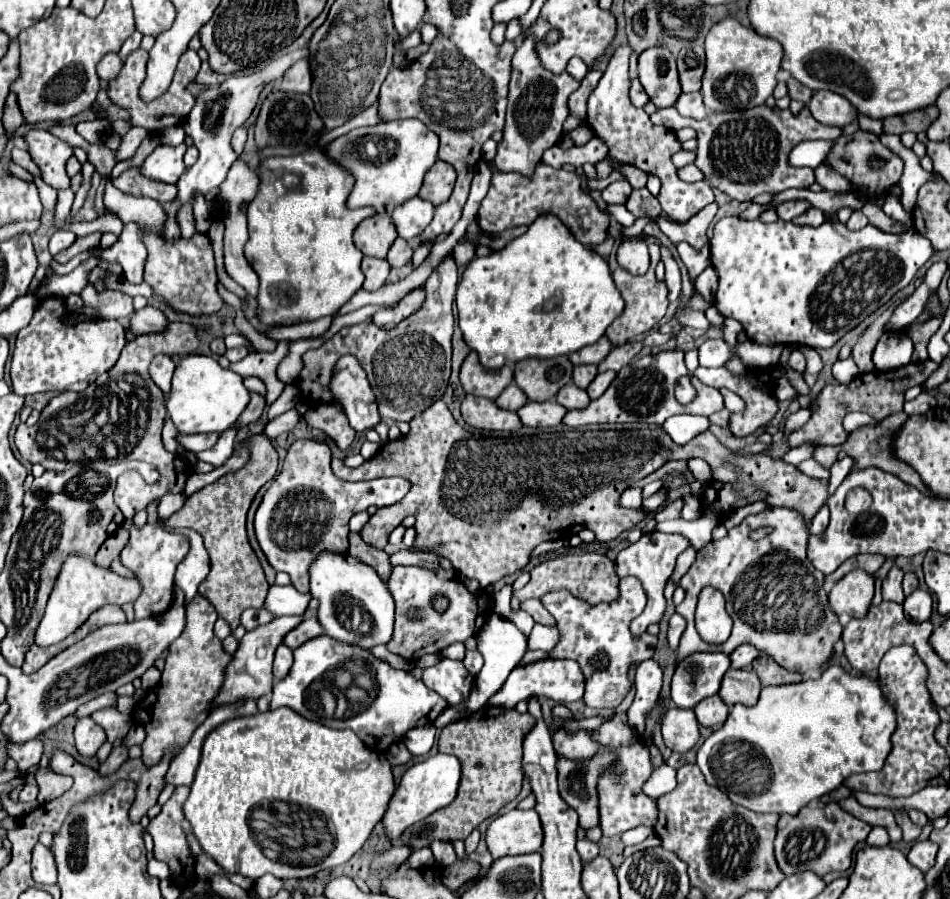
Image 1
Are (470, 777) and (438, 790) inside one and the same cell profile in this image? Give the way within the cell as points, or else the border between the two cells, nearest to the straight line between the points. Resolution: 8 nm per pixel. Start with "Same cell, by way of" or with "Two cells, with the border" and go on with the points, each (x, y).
Two cells, with the border (399, 843), (401, 835), (407, 827), (422, 821), (433, 811), (446, 807), (457, 796), (461, 780), (461, 762), (456, 755), (439, 752)

